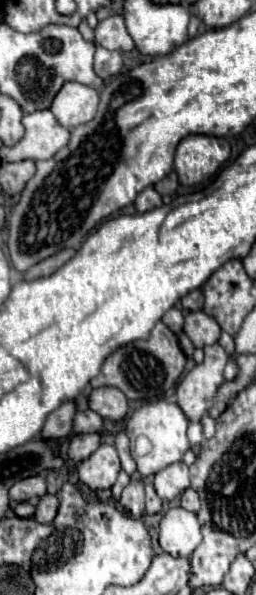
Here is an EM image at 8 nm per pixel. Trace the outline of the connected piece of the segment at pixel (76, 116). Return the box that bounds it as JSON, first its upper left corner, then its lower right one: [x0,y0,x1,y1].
[50,83,98,127]

